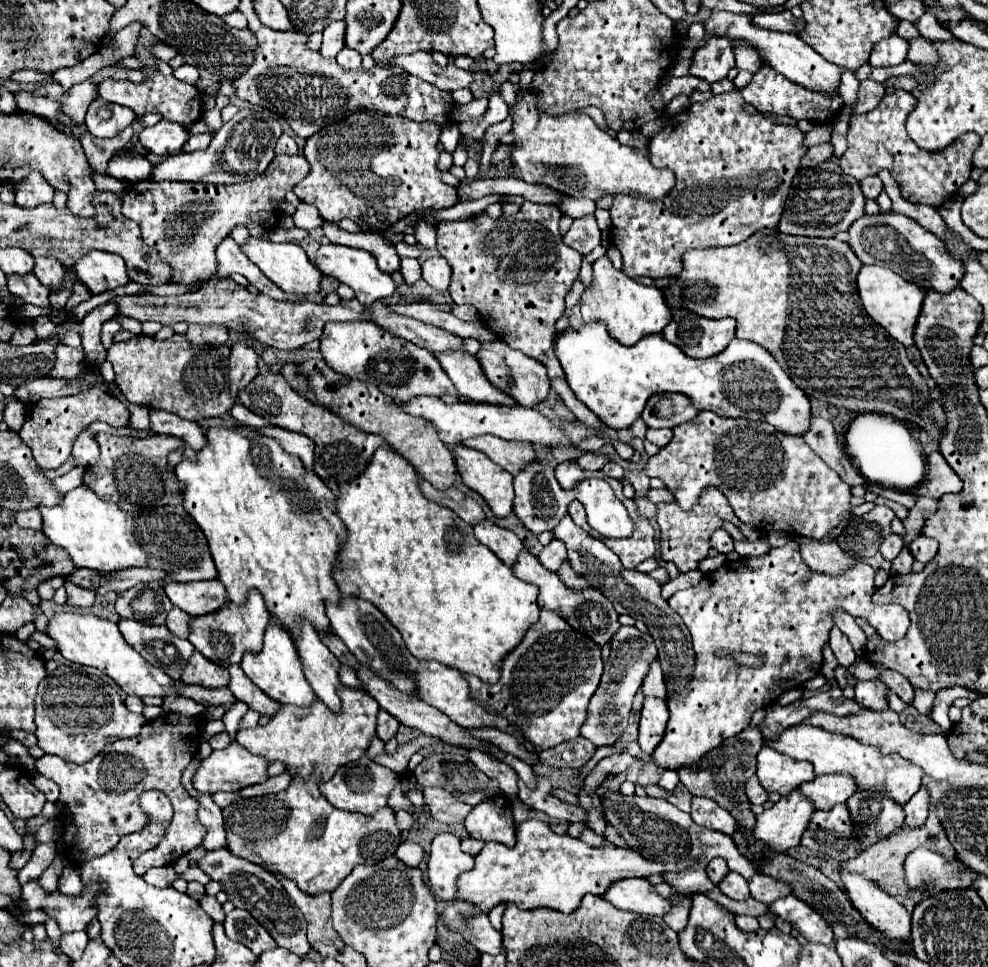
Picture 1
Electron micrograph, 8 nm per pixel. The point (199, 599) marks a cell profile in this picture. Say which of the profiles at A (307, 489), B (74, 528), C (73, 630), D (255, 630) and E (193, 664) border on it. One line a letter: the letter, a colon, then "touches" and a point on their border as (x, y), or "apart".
A: touches (224, 587)
B: touches (191, 581)
C: apart
D: touches (211, 611)
E: apart

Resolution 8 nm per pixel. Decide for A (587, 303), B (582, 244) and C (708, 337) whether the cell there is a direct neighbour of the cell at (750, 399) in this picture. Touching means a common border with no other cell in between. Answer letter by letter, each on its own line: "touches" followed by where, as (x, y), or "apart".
A: touches (616, 338)
B: apart
C: touches (692, 356)

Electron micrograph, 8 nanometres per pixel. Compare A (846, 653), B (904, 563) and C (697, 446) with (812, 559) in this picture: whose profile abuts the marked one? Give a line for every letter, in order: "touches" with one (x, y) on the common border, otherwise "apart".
A: apart
B: apart
C: touches (817, 539)

